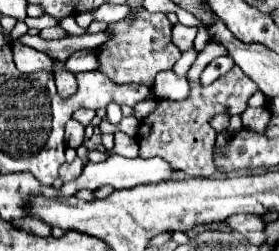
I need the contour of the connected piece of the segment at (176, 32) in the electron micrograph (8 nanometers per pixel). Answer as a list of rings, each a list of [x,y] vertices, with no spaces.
[[[178,23],[178,25],[172,27],[172,39],[178,45],[178,49],[182,49],[182,51],[186,51],[186,49],[192,47],[196,33],[198,33],[198,27],[186,27],[182,23]]]

